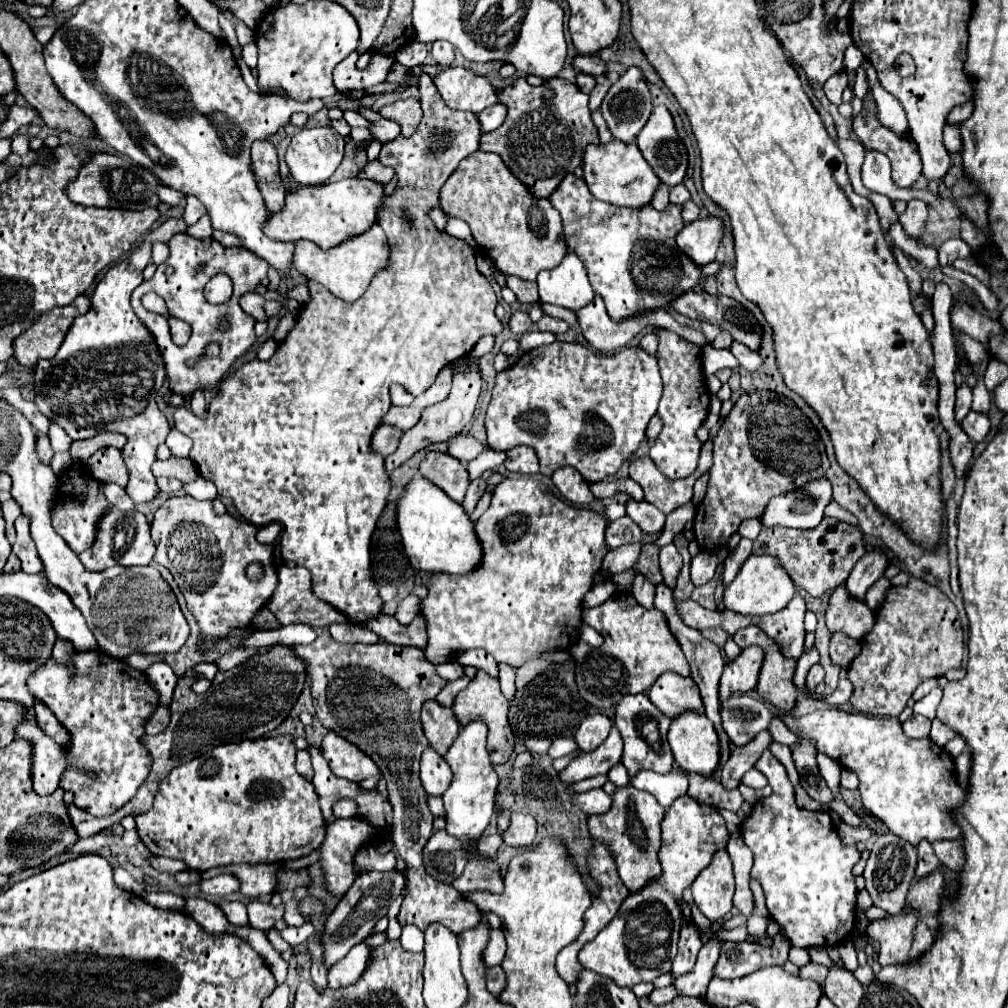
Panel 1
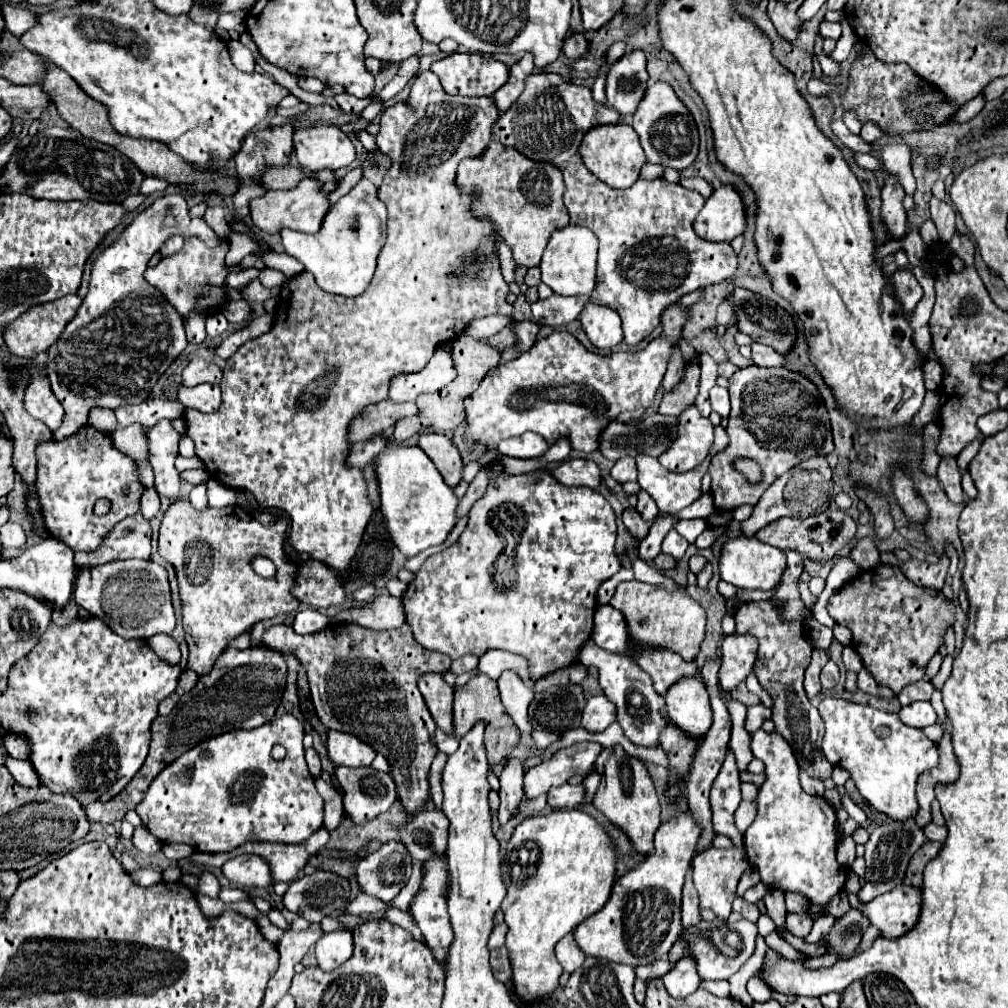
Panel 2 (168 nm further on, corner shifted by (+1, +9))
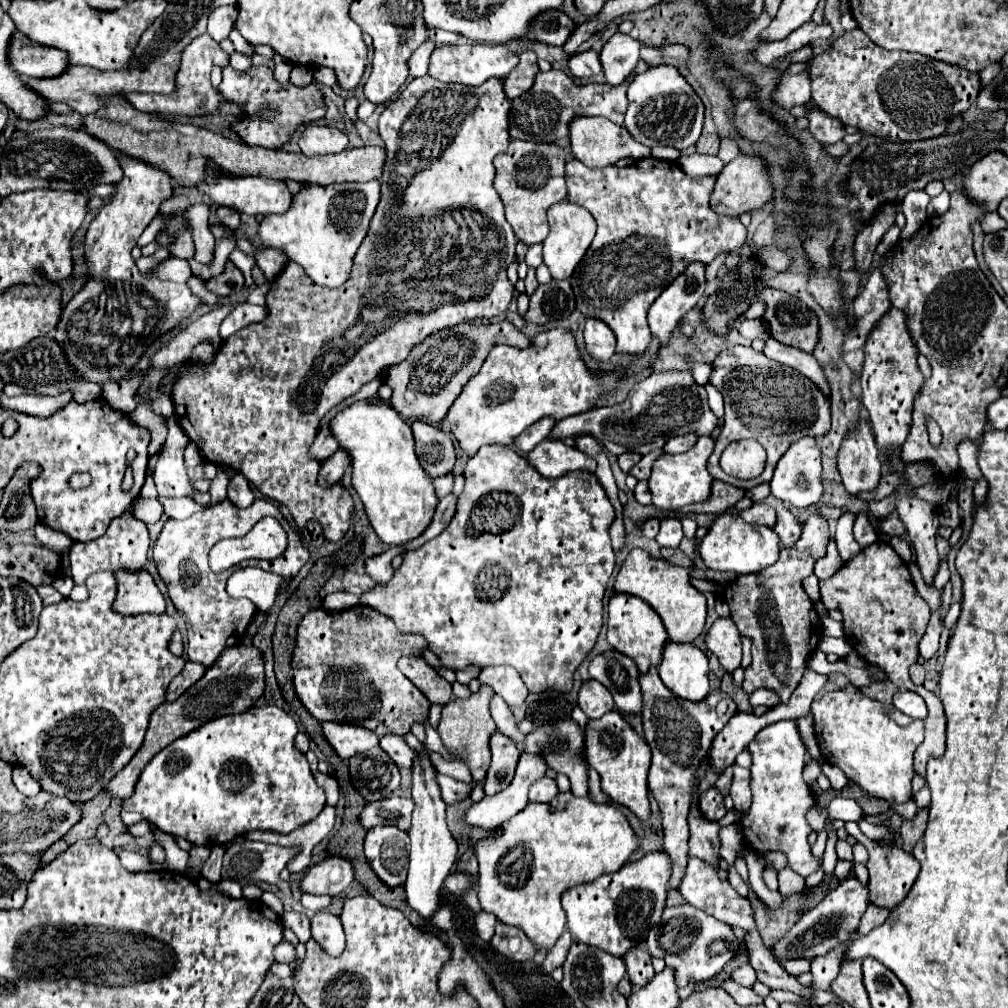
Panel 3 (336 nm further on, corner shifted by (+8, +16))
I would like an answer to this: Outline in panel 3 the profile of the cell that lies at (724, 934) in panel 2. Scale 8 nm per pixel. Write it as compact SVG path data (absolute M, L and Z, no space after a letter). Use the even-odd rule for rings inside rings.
M685 904L677 908L665 908L661 922L655 928L651 928L651 932L647 934L647 948L651 956L663 958L667 966L677 970L677 984L687 984L689 978L703 982L719 974L723 966L735 956L739 948L739 940L733 934L733 926L729 926L727 922L719 922L713 916L707 916L703 910ZM715 940L725 940L727 950L721 954L709 954L709 946Z

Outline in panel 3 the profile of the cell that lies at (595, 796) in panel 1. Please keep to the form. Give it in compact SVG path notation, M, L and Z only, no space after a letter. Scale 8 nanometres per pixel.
M541 778L529 788L531 802L551 802L557 796L557 782L553 778Z

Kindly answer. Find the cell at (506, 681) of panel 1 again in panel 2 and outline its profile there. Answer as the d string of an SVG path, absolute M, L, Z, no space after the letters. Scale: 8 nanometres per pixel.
M504 671L498 679L500 699L508 715L514 719L522 735L530 735L533 727L528 719L528 707L534 699L534 691L522 685L522 679L514 671Z

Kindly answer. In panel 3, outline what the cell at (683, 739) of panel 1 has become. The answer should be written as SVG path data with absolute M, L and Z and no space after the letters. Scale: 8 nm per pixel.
M669 642L663 650L659 676L681 700L705 700L709 696L709 660L691 644Z

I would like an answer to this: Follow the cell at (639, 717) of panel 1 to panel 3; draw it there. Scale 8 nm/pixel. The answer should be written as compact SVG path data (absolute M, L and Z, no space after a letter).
M607 650L597 654L589 664L591 678L599 680L613 692L615 706L623 716L641 716L643 700L639 688L639 668L625 654Z

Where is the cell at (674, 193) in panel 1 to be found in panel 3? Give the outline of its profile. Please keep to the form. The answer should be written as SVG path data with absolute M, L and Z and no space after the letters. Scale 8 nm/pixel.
M657 146L651 150L653 158L663 158L663 160L677 160L679 158L679 150L671 148L671 146Z

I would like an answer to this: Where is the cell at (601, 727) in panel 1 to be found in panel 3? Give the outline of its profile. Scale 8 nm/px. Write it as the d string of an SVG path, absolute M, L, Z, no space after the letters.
M589 680L579 690L579 708L589 720L597 720L615 708L611 692L597 680Z

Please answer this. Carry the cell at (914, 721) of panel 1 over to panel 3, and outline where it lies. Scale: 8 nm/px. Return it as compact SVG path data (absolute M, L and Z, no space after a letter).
M909 690L897 692L893 696L893 706L897 710L901 710L903 714L911 716L913 720L925 720L927 718L927 706L925 706L923 698L915 692L909 692Z

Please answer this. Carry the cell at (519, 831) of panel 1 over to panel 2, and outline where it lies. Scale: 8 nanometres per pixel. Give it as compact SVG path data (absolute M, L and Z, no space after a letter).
M510 757L500 773L500 791L498 791L498 795L500 795L500 807L498 807L500 825L506 825L512 819L516 807L522 801L522 777L524 777L524 765L518 759Z

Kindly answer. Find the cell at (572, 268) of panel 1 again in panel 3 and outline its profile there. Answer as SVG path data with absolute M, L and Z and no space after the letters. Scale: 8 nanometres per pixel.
M559 202L549 208L549 236L543 242L543 264L549 268L553 280L569 280L577 264L583 260L589 244L595 236L595 220L589 210L575 206L571 202Z

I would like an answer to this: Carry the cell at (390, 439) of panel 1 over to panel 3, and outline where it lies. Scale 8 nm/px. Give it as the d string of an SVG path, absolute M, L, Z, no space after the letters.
M339 448L333 456L329 456L329 458L323 462L321 472L319 472L319 484L321 484L323 488L329 488L331 484L339 482L349 464L351 464L351 456L347 456L347 452L343 452L343 450Z

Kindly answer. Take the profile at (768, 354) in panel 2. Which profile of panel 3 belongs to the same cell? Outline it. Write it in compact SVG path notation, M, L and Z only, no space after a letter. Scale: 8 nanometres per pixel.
M769 338L765 342L765 350L763 354L779 364L785 364L785 366L791 366L795 370L799 370L803 376L807 376L809 380L813 380L821 390L825 390L825 394L829 394L829 388L827 388L827 380L825 380L825 374L823 374L823 368L817 364L817 360L803 352L803 350L797 350L793 346L785 346L773 338Z

